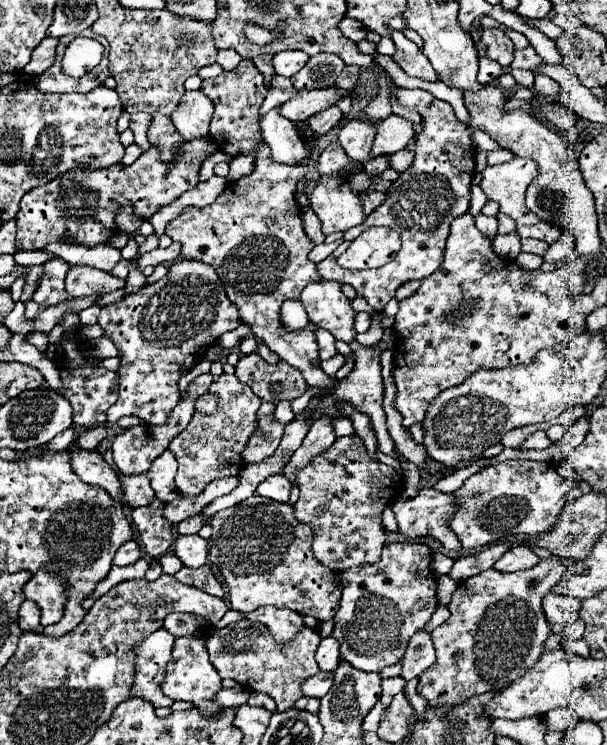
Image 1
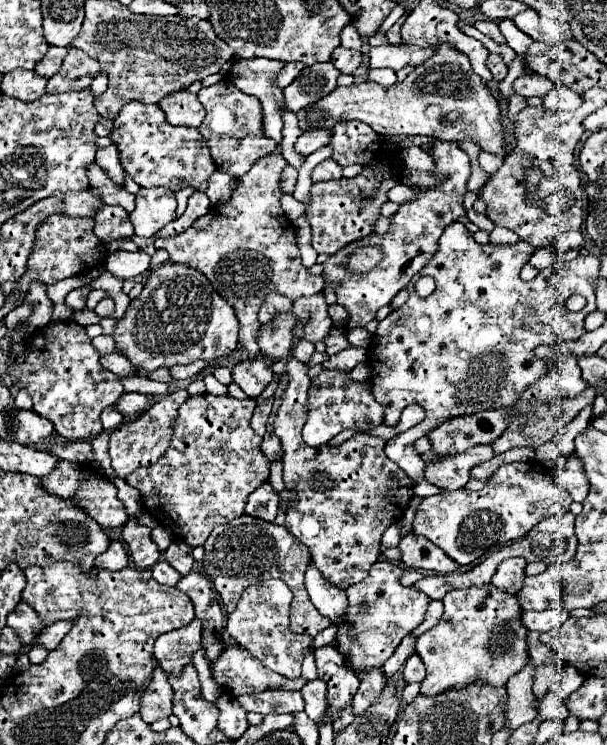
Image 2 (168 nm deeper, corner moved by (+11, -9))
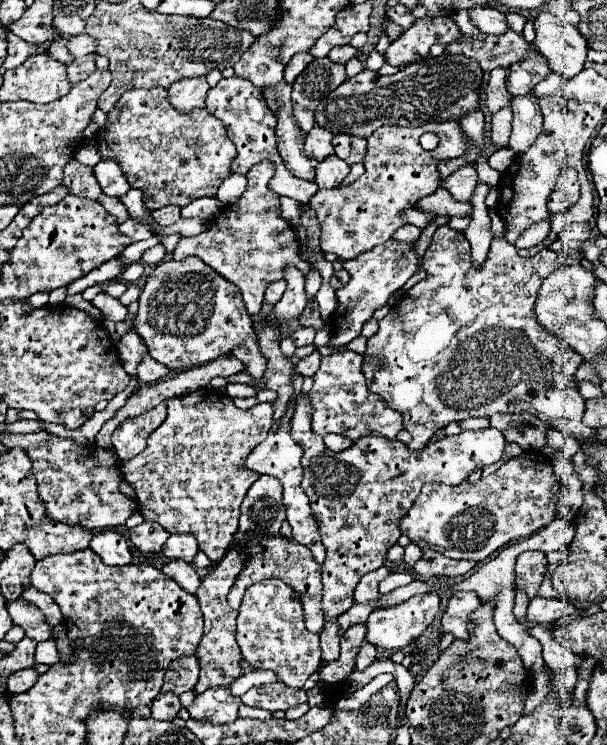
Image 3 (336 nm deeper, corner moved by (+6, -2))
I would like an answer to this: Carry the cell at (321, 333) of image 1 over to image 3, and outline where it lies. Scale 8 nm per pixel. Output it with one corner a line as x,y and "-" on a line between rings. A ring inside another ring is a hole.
299,327
295,333
293,333
293,341
297,347
303,347
303,345
311,345
315,339
315,329
313,327

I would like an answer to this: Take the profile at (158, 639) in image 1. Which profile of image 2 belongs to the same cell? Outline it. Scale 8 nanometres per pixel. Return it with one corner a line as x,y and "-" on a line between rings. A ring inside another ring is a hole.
156,662
156,670
152,672
152,682
140,696
140,716
144,722
152,724
158,718
168,718
172,714
172,688
166,680
164,670

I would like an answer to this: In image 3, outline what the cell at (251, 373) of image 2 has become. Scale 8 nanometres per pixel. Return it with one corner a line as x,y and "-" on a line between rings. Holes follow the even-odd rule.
199,257
165,261
153,269
139,297
135,329
145,341
149,353
171,371
197,367
231,353
247,365
245,371
251,377
263,379
265,357
259,351
253,321
245,309
239,289
205,265

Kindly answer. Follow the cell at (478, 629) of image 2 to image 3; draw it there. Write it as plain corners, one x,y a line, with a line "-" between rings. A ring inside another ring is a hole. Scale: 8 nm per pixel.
457,591
443,617
441,617
441,625
443,625
443,633
451,633
455,639
467,639
467,621
469,615
481,605
481,599
477,597
475,591

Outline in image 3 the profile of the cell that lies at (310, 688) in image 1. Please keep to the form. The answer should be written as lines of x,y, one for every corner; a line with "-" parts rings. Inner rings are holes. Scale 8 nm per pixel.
267,683
267,685
259,685
259,687
251,687
241,701
249,707
261,707
267,711
287,711
293,705
305,703
307,701
307,693
303,689
291,689
285,687
283,683

